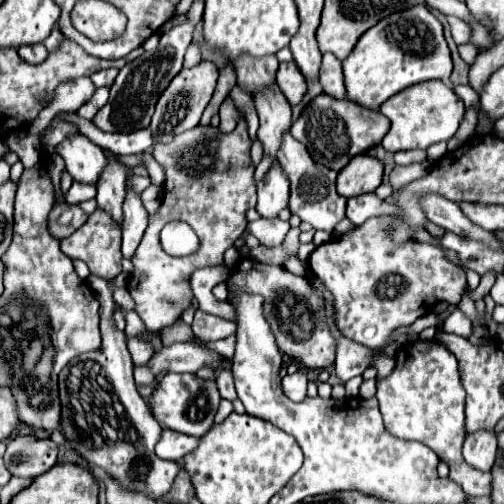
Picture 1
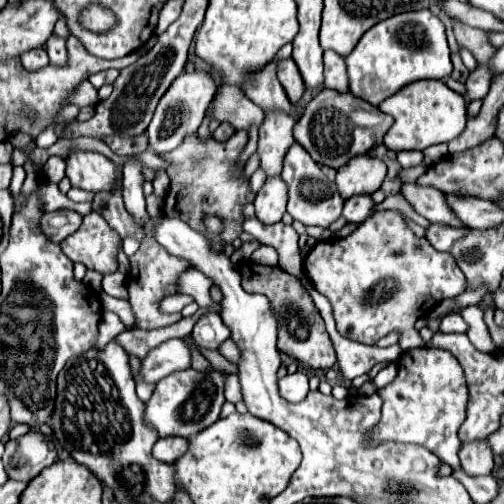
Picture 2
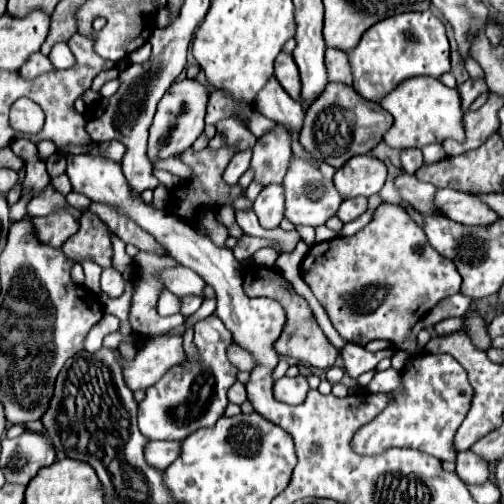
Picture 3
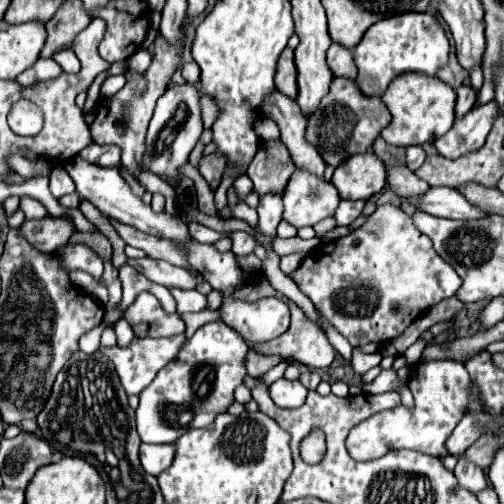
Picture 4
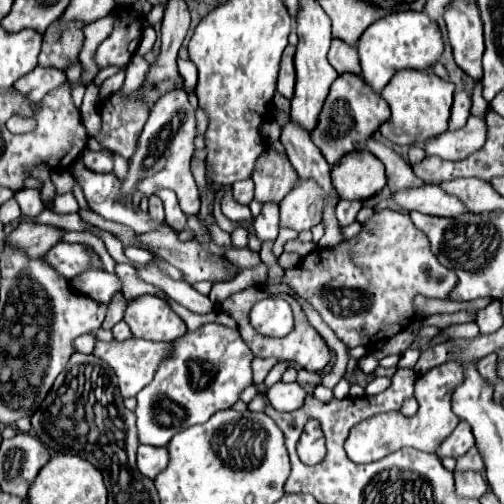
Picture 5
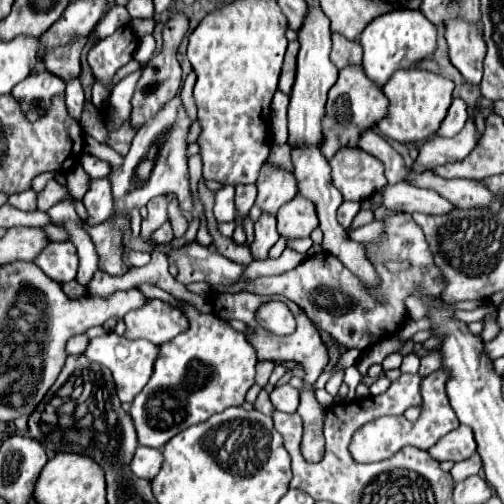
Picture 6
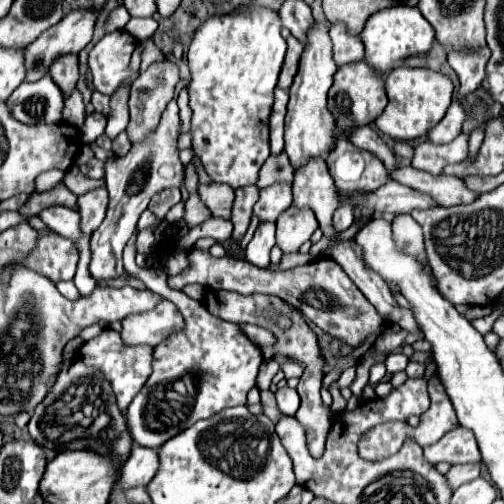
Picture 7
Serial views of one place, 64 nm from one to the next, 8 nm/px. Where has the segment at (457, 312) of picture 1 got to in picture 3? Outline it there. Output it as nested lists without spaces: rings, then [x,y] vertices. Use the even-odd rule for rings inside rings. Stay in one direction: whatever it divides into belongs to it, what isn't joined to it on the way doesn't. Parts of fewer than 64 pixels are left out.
[[[446,318],[446,320],[442,320],[442,322],[438,322],[436,326],[434,326],[434,330],[436,330],[436,334],[452,334],[452,332],[458,332],[458,330],[462,330],[462,318]]]

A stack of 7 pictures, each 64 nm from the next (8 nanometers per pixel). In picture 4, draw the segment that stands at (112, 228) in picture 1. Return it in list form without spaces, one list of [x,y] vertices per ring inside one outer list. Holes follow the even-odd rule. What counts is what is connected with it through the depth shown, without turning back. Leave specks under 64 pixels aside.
[[[74,232],[72,238],[68,240],[68,244],[86,244],[88,248],[92,248],[104,262],[108,262],[112,258],[112,246],[108,242],[108,238],[102,232]]]

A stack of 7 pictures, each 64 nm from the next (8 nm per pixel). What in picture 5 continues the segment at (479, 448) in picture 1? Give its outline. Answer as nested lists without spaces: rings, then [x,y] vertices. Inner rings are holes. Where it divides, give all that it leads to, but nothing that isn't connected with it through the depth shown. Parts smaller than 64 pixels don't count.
[[[454,472],[456,478],[456,492],[458,496],[468,496],[468,498],[480,498],[488,490],[488,482],[482,476],[482,472]]]

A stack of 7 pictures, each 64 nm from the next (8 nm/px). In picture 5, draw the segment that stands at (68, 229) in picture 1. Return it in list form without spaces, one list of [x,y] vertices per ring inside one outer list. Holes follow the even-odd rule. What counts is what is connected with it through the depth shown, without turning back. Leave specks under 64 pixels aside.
[[[22,222],[12,234],[8,234],[8,242],[12,246],[18,246],[20,250],[26,250],[32,258],[44,256],[52,246],[56,246],[62,240],[64,230],[48,224],[36,224],[36,222]]]

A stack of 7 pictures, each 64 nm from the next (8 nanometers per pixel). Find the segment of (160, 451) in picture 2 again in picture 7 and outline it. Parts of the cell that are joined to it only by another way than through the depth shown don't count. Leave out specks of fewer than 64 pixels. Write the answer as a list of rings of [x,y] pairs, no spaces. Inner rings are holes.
[[[136,444],[132,448],[128,462],[124,464],[122,484],[124,484],[124,488],[144,486],[154,478],[156,472],[158,472],[158,452]]]

